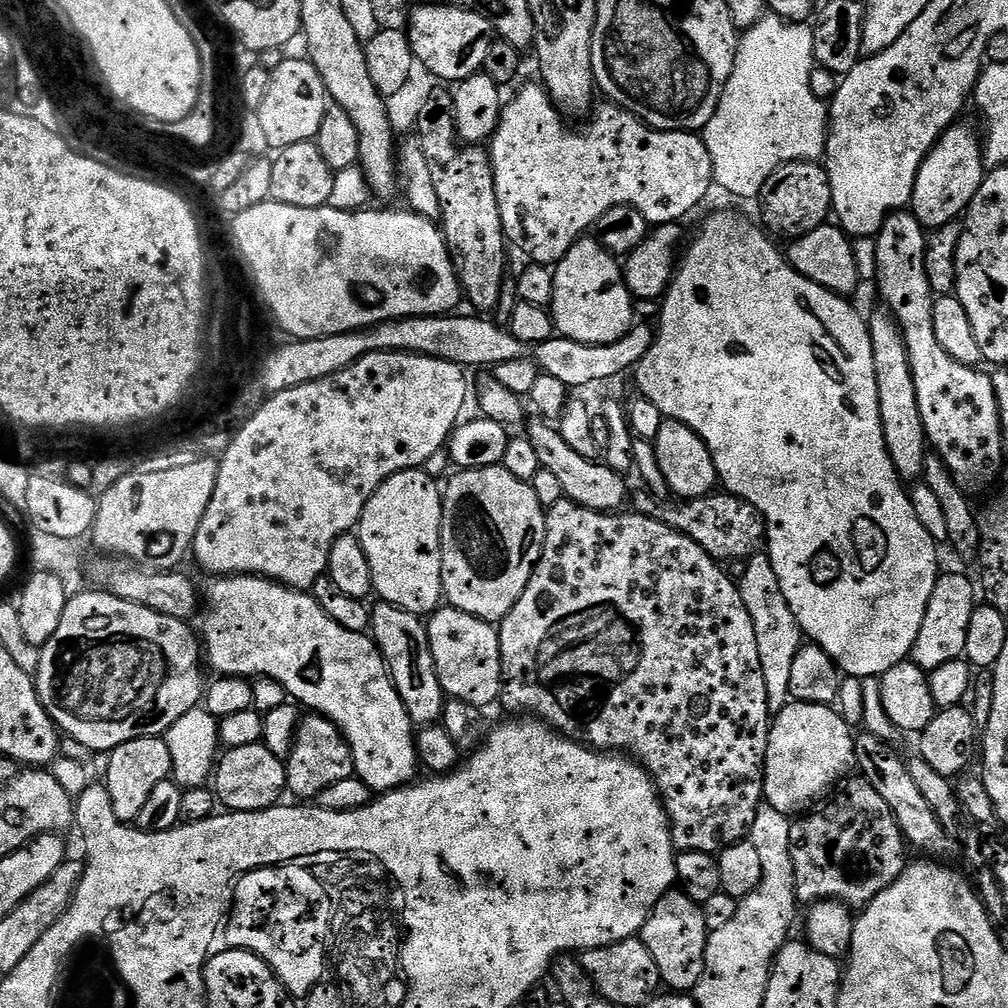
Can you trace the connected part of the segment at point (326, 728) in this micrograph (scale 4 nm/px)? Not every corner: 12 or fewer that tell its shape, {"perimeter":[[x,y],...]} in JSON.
{"perimeter":[[308,714],[286,761],[289,793],[312,802],[356,767],[338,726]]}

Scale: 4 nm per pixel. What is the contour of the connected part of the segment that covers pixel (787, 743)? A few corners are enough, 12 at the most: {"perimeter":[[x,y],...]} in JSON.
{"perimeter":[[826,704],[771,721],[764,800],[807,813],[857,767],[854,731]]}

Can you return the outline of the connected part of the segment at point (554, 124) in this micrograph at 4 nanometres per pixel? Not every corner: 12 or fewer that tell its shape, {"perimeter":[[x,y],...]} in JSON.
{"perimeter":[[543,83],[490,141],[507,243],[555,266],[631,206],[683,221],[713,191],[694,132],[611,102],[575,136]]}

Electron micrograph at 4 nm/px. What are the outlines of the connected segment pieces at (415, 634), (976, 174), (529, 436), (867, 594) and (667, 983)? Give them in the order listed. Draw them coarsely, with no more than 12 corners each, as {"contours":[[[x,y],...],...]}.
{"contours":[[[373,603],[370,635],[413,725],[446,697],[425,621]],[[957,122],[918,170],[925,229],[960,220],[986,175],[981,137]],[[539,418],[526,432],[565,497],[615,513],[630,488],[608,465],[570,450]],[[704,220],[636,388],[757,507],[801,633],[912,655],[942,574],[868,320]],[[679,890],[659,900],[638,936],[660,982],[688,994],[702,978],[708,933],[740,901],[702,907]]]}

